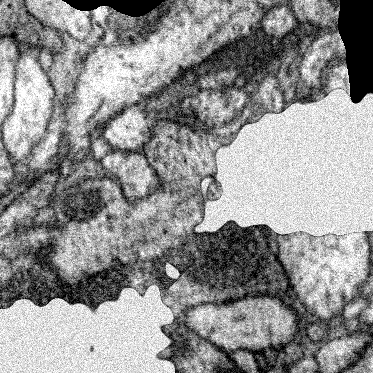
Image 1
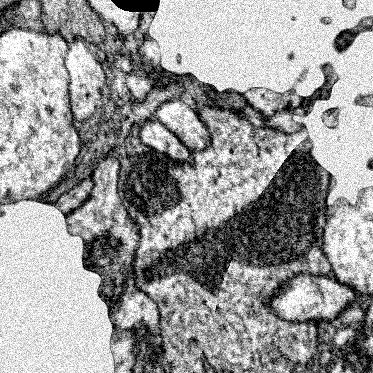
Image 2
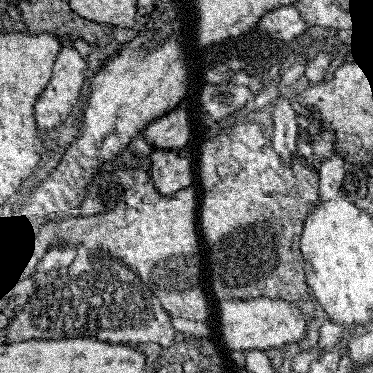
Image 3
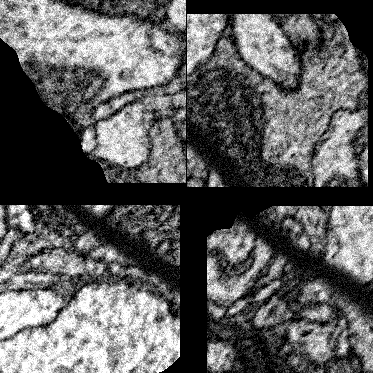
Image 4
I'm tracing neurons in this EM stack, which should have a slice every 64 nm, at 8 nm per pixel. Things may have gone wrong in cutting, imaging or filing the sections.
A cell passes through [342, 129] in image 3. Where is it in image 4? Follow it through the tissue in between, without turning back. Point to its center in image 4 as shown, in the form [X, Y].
[236, 238]

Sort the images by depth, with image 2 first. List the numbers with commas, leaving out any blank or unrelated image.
2, 4, 1, 3

